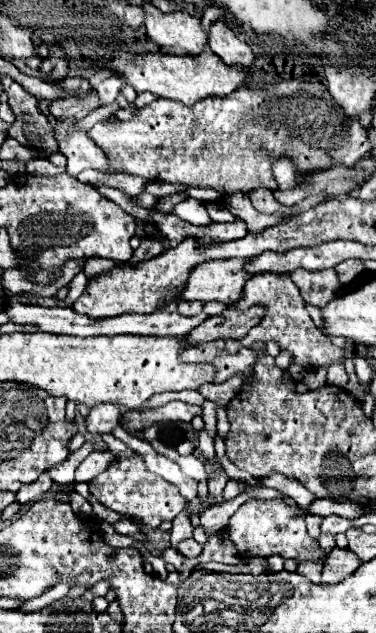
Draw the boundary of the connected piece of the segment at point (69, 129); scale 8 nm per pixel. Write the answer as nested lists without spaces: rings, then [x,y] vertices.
[[[66,118],[66,120],[58,120],[58,126],[54,128],[58,148],[68,160],[66,172],[70,176],[78,176],[82,170],[94,168],[94,170],[102,170],[106,174],[116,174],[116,170],[110,168],[108,156],[102,152],[102,148],[96,146],[92,142],[92,138],[88,138],[86,130],[78,128],[74,124],[76,124],[76,120]]]

